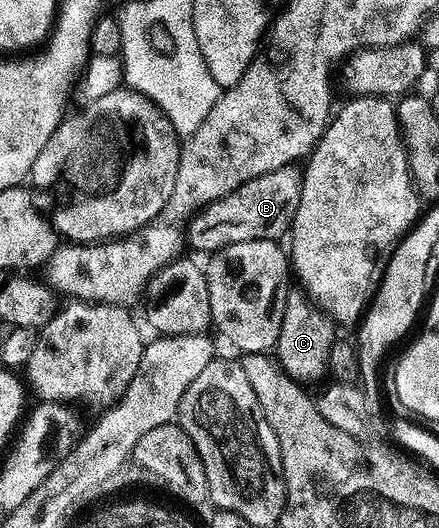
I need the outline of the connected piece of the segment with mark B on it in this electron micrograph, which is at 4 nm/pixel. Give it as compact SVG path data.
M292 165L273 169L273 173L265 173L261 177L253 177L245 181L233 193L221 197L207 204L191 215L185 227L185 243L188 248L195 251L207 251L214 253L220 251L222 247L228 247L237 241L257 241L258 239L278 240L279 234L286 232L291 224L291 218L295 215L295 210L301 197L301 185L303 184L303 172L298 166Z

